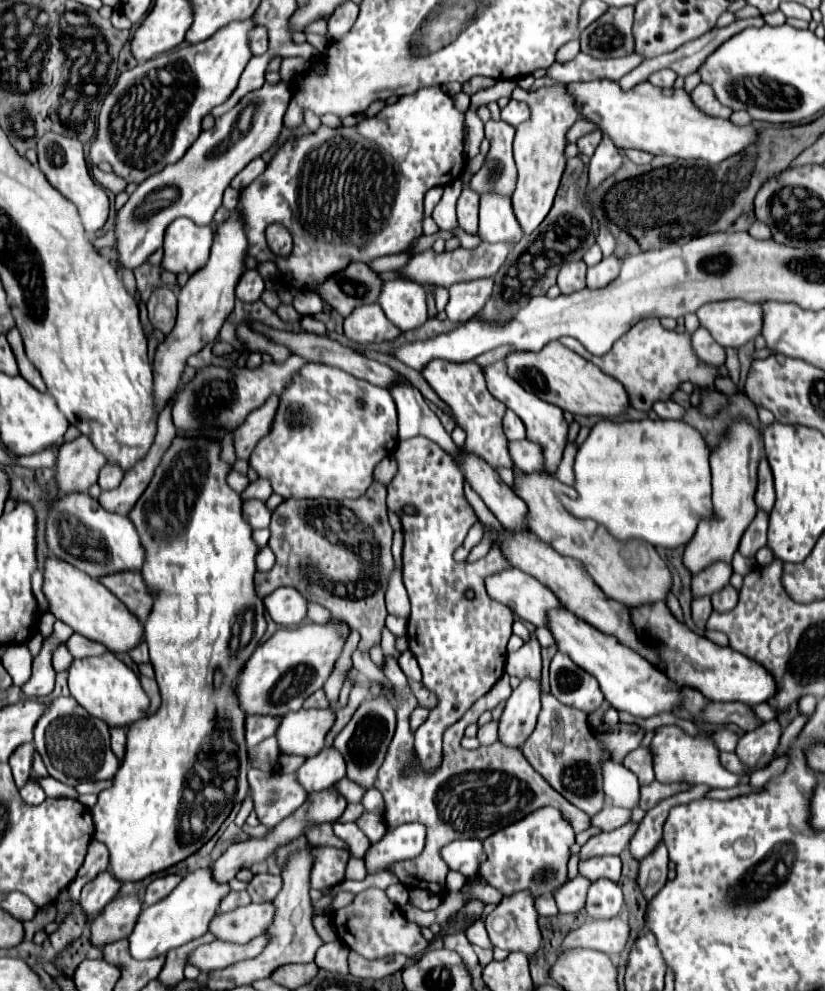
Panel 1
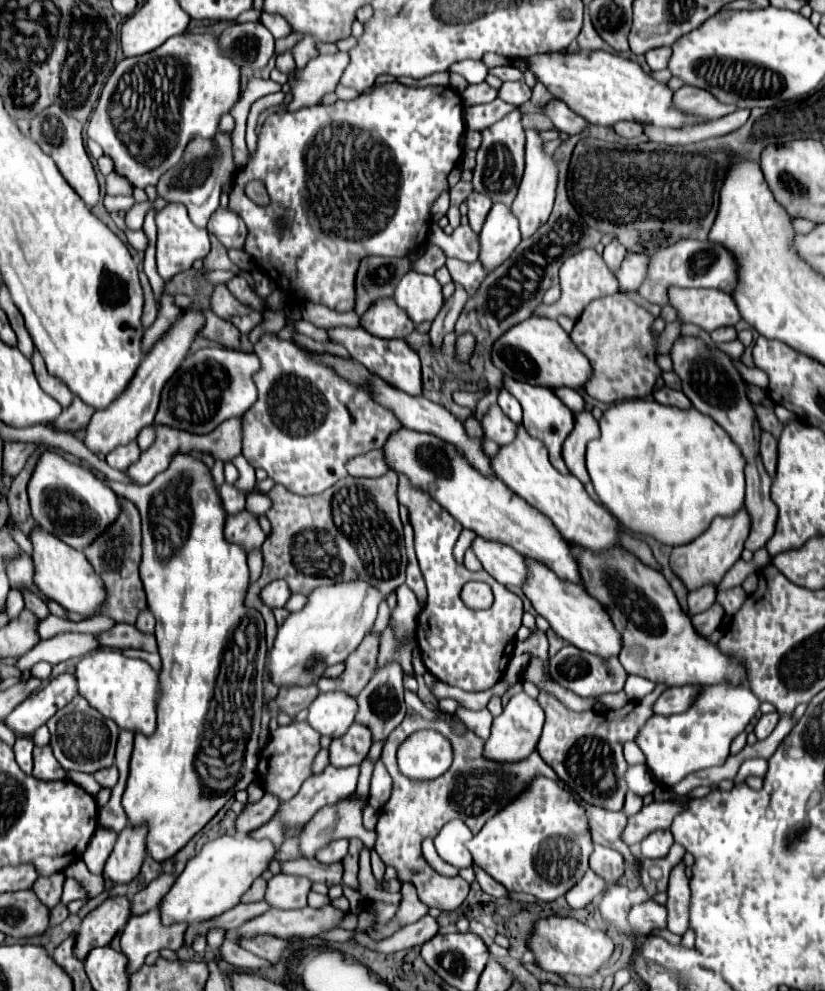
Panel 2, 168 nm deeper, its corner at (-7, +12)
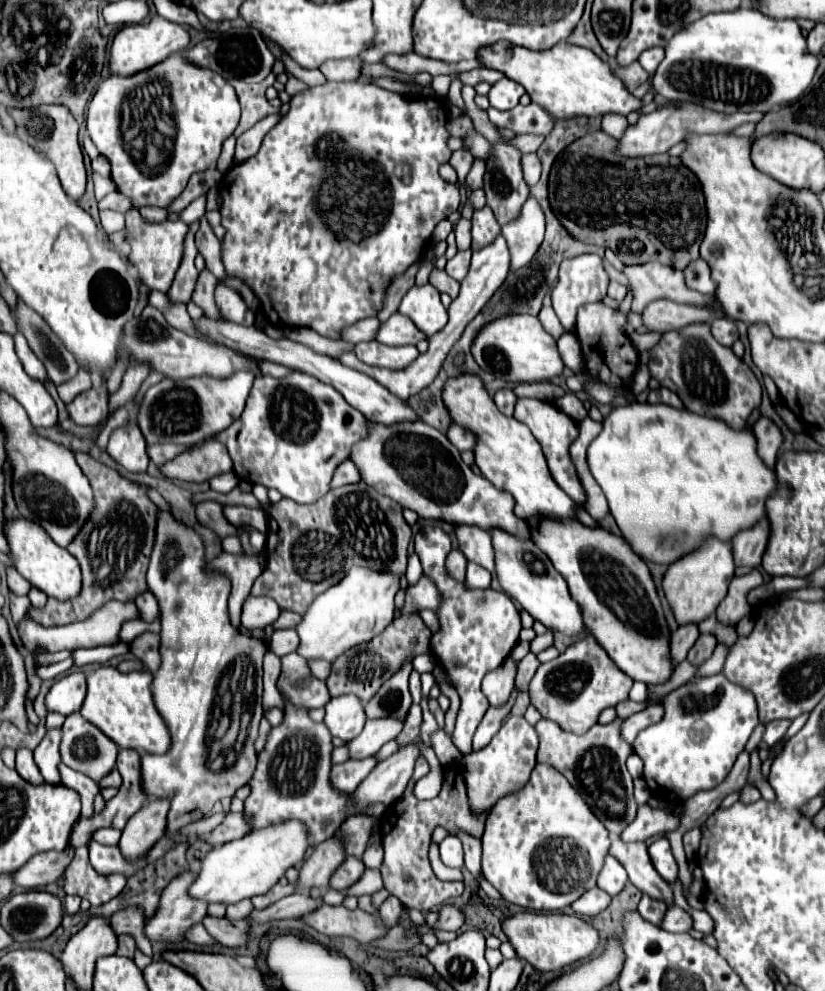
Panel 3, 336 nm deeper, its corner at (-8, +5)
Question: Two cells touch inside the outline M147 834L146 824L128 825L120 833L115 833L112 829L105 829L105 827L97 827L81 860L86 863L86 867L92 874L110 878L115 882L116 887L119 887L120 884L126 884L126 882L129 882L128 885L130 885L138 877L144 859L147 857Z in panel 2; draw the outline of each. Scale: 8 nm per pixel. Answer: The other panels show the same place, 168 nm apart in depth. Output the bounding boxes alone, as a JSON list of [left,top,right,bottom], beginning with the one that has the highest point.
[[103,824,147,887],[81,827,117,875]]

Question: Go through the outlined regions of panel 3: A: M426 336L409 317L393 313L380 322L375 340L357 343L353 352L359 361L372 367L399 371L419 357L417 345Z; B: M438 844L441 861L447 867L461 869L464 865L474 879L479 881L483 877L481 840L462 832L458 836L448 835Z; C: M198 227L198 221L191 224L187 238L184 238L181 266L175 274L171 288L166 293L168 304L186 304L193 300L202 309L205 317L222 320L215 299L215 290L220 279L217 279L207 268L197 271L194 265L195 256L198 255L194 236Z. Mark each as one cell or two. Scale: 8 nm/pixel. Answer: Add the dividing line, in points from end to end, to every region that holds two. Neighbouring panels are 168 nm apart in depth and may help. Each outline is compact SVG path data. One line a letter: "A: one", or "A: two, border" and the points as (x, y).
A: two, border (375, 340), (389, 345), (414, 345)
B: two, border (458, 835), (463, 849), (464, 864)
C: two, border (200, 271), (195, 280), (192, 299)

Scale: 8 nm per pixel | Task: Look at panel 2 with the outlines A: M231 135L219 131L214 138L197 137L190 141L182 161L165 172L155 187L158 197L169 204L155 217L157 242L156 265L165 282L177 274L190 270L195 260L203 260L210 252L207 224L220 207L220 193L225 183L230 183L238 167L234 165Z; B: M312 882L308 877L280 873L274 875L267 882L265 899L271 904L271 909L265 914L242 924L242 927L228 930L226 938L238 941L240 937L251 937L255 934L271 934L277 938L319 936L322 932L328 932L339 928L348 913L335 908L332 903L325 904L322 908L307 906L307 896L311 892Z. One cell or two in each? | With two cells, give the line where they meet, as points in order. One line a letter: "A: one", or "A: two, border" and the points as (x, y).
A: two, border (169, 203), (181, 203), (187, 210), (191, 221), (195, 225), (206, 229)
B: two, border (306, 905), (298, 908), (271, 909)

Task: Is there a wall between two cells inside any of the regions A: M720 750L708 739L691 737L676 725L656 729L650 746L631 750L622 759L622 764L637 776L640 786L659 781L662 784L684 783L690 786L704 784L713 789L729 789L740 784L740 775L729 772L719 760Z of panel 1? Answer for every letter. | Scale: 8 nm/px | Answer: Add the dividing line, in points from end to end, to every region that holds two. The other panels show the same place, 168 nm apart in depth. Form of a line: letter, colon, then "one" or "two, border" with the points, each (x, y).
A: two, border (650, 746), (653, 752), (653, 768), (656, 780)

